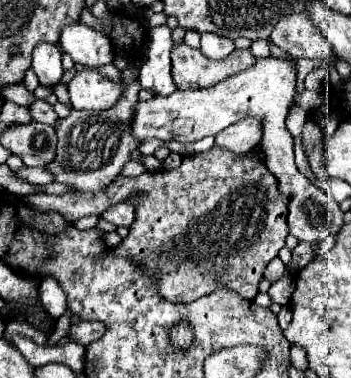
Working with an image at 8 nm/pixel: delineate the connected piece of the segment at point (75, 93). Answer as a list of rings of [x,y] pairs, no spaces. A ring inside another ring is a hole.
[[[129,66],[123,75],[123,83],[114,84],[98,70],[86,68],[78,72],[68,84],[70,104],[74,110],[94,110],[94,112],[108,110],[120,100],[120,96],[124,94],[124,88],[136,80],[137,74],[136,67]]]

